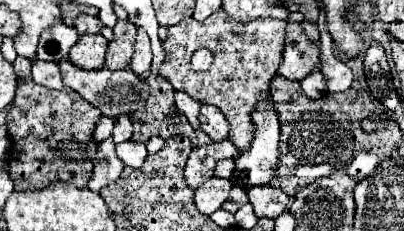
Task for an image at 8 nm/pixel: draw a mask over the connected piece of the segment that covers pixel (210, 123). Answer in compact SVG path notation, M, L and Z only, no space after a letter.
M202 106L200 108L200 128L210 136L212 142L222 142L228 138L228 122L216 106Z

